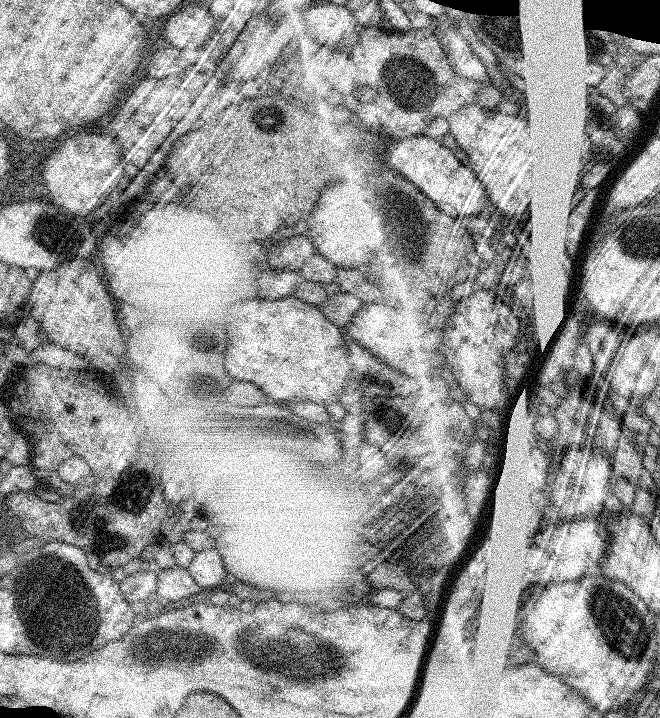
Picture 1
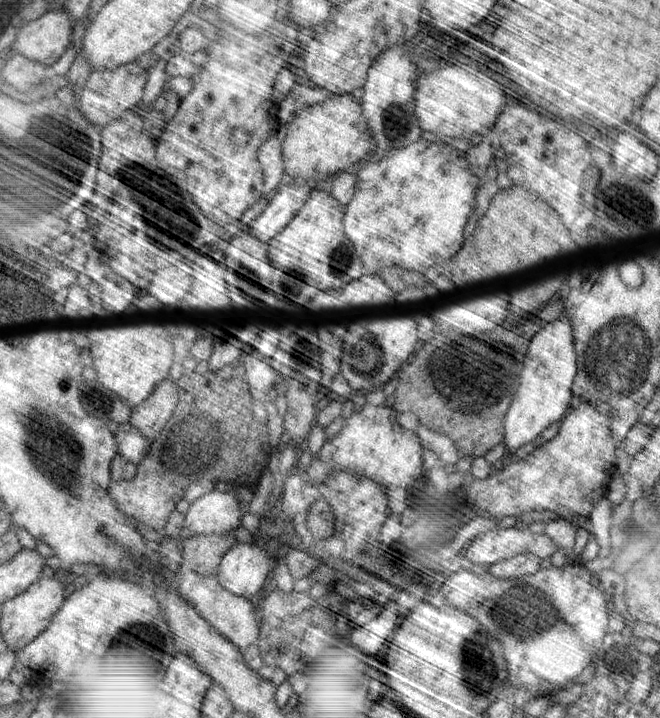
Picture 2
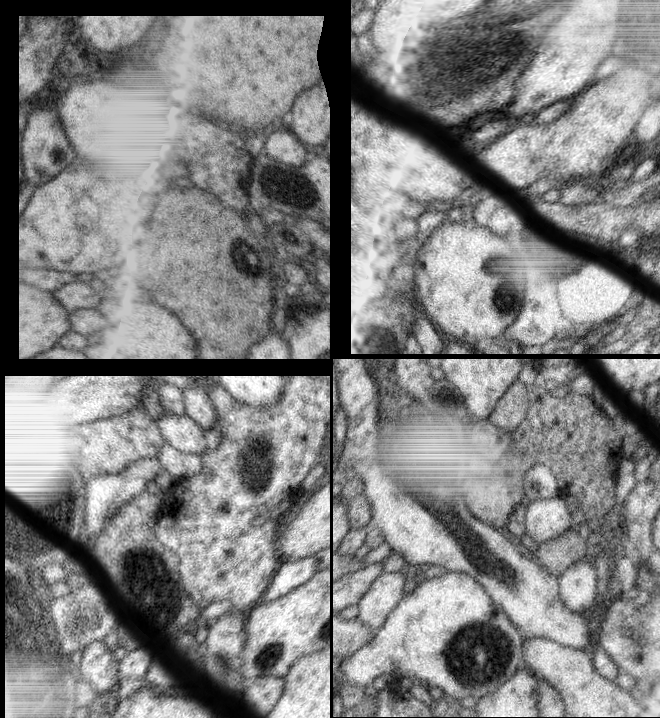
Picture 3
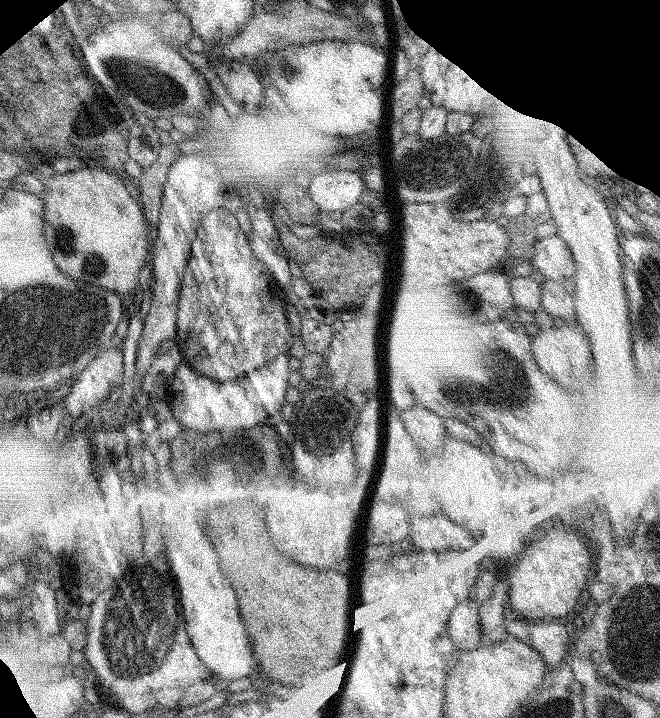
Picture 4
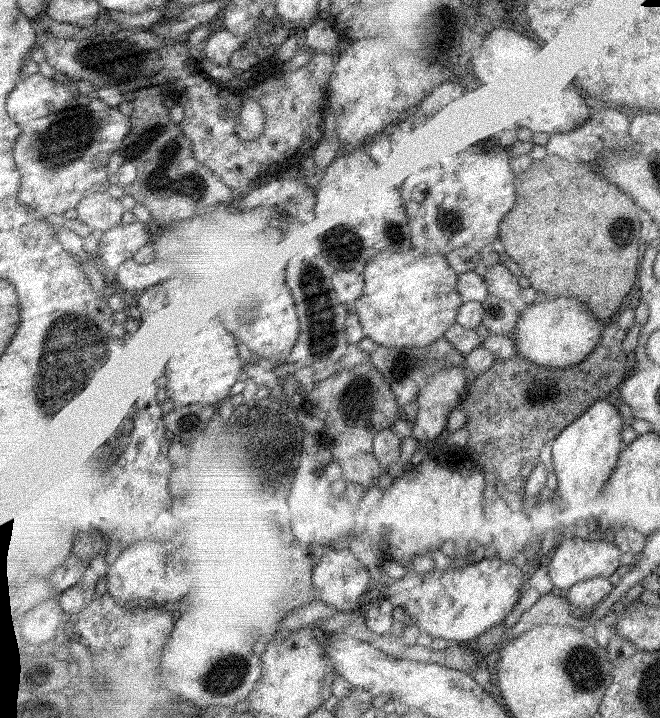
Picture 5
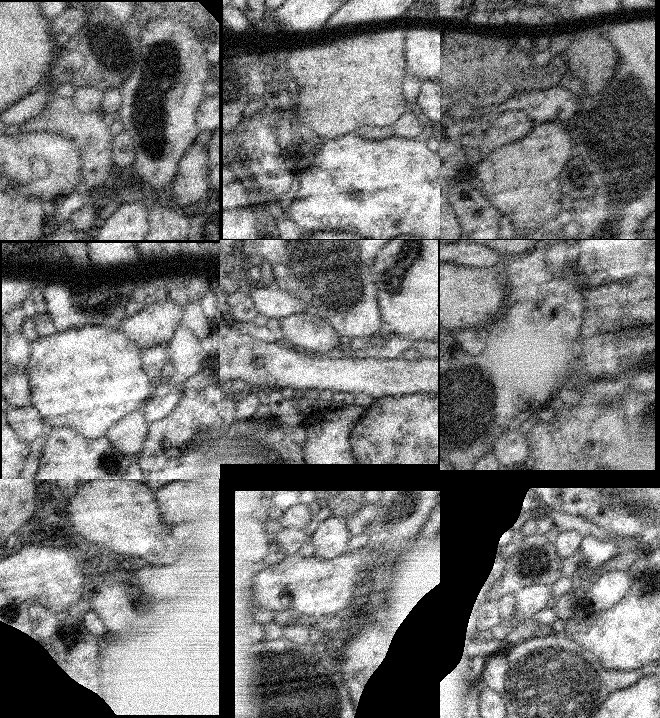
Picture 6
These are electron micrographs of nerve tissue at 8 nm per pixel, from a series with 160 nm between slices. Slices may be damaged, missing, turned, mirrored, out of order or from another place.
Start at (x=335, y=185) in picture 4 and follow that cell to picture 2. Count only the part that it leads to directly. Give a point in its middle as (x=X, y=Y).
(x=215, y=512)

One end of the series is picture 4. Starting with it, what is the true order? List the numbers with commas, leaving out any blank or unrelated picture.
4, 6, 3, 2, 1, 5

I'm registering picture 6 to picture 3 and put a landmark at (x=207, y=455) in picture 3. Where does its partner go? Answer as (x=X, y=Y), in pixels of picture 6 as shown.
(x=504, y=421)

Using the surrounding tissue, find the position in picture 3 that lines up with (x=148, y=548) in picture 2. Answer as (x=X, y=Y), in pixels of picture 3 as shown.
(x=497, y=549)

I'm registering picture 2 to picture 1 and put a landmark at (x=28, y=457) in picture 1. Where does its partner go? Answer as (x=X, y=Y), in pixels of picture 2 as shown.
(x=177, y=101)

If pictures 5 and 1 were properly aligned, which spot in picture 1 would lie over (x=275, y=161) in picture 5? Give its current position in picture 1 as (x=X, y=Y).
(x=127, y=420)

